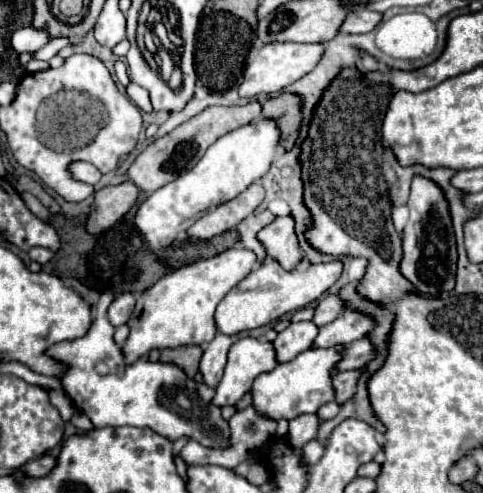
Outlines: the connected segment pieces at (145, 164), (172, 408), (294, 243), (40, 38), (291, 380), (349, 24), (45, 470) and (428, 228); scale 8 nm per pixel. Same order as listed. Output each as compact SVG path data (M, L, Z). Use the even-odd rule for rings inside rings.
M256 99L246 105L240 105L240 107L208 107L198 117L192 117L190 121L186 121L178 129L174 129L174 133L168 133L166 137L156 139L146 151L142 151L138 155L138 159L132 163L132 167L128 169L128 177L142 191L154 193L156 189L174 181L184 171L190 171L218 137L222 137L228 131L234 131L250 121L256 121L260 117L262 117L262 105Z
M110 287L100 293L100 299L94 307L94 321L84 337L52 345L48 349L54 359L66 361L70 365L60 381L74 407L86 413L94 427L148 427L170 441L188 437L212 449L230 447L230 425L222 417L222 409L212 403L216 389L208 387L204 381L188 377L174 363L152 363L138 359L136 363L128 365L124 361L122 347L114 341L116 327L110 325L106 315L106 309L114 297L116 291ZM100 361L108 365L106 375L100 375L96 371L96 363Z
M276 217L262 233L258 233L262 245L266 245L268 257L280 261L284 269L296 269L302 263L302 251L298 235L294 231L294 217Z
M36 27L18 29L10 37L10 45L16 53L24 53L24 51L34 53L34 51L42 49L48 41L50 41L50 33L46 29L36 29Z
M334 345L328 349L312 347L298 353L292 361L278 363L272 371L256 377L252 385L252 405L270 419L294 419L300 413L316 413L322 405L334 401L336 389L332 385L336 363L348 345Z
M358 9L358 11L352 11L346 17L346 21L344 21L340 31L346 31L346 33L368 33L380 21L382 21L382 13L372 11L372 9Z
M44 455L36 461L30 461L22 467L22 471L28 475L28 477L46 477L50 475L50 471L56 467L56 457L52 455Z
M414 175L410 199L408 199L410 217L404 227L402 235L402 261L400 261L400 273L412 283L412 287L420 293L446 293L454 289L456 279L456 237L450 217L450 203L446 199L446 193L440 185L436 185L432 179L426 179L422 175Z

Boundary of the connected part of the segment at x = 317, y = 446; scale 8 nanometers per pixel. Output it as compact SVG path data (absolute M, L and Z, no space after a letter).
M312 439L304 445L304 457L306 457L308 465L314 465L322 453L324 453L324 445L318 439Z

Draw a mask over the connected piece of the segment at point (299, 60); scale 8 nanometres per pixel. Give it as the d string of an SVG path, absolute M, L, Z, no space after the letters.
M268 43L258 51L252 51L248 55L246 67L244 67L244 81L238 85L238 91L242 97L258 97L258 95L274 95L280 93L284 87L292 85L306 73L310 73L318 61L322 59L324 45L322 43Z

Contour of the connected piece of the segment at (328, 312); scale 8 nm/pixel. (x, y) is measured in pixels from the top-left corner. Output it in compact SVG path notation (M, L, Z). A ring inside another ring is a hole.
M328 295L324 297L318 305L316 305L316 315L314 315L314 323L318 327L328 325L330 321L334 321L340 313L344 311L344 301L338 295Z

